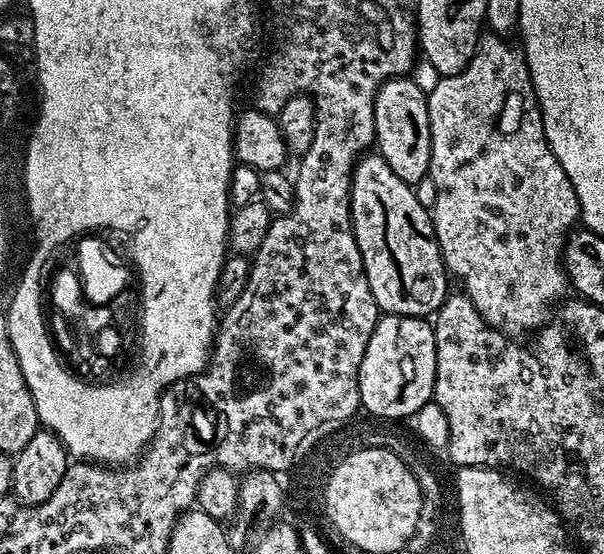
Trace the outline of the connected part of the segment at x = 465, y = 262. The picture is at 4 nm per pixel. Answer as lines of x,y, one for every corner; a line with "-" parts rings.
481,35
480,45
477,46
474,58
466,66
466,70
453,76
440,77
438,86
434,86
434,90
427,93
430,138
432,139
432,157
428,170
430,177
438,186
437,201
430,209
430,215
432,225
436,228
436,241
444,259
444,267
455,279
457,276
464,283
463,291
471,298
474,306
490,327
497,328
509,338
520,338
523,332
535,333
549,319
550,309
565,295
563,294
564,288
569,287
568,277
564,275
562,257
568,233
577,227
580,220
580,203
578,194
574,194
574,186
566,170
562,170
558,158
554,158
548,145
544,116
540,112
540,103
536,100
536,91
532,85
532,76
528,73
528,63
524,61
523,51
519,47
511,48
508,43
509,41
503,36

